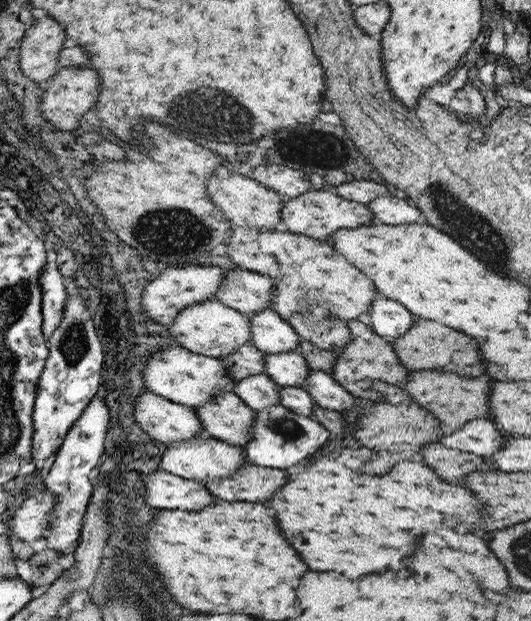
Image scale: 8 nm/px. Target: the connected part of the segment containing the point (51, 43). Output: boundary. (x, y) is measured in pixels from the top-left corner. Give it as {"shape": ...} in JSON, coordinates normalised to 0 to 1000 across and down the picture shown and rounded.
{"shape":[[[96,27],[73,31],[73,37],[51,50],[40,72],[36,95],[43,121],[51,121],[55,130],[87,135],[113,110],[109,95],[119,69],[119,43]]]}

